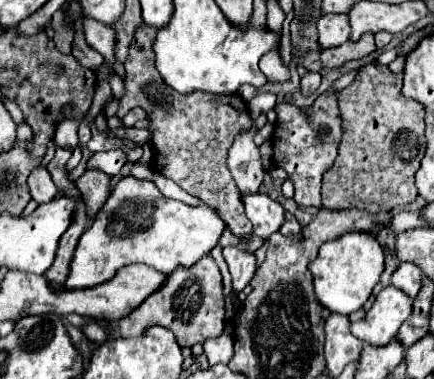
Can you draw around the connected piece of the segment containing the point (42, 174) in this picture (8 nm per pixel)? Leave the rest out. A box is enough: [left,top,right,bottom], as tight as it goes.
[28,166,58,204]

